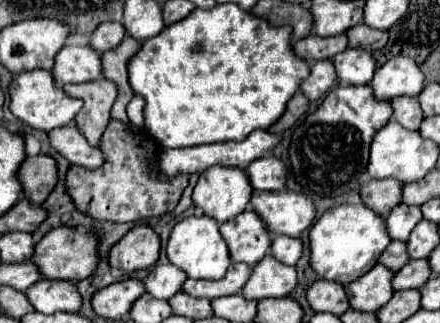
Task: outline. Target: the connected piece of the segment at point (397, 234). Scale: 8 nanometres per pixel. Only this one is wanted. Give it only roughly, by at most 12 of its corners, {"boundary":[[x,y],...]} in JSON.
{"boundary":[[400,204],[386,218],[392,240],[408,240],[420,206]]}

